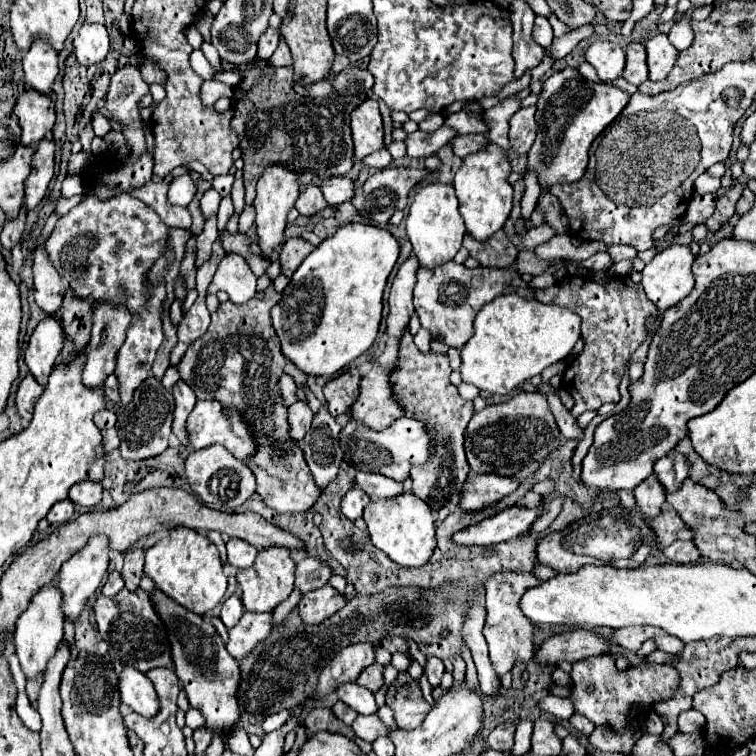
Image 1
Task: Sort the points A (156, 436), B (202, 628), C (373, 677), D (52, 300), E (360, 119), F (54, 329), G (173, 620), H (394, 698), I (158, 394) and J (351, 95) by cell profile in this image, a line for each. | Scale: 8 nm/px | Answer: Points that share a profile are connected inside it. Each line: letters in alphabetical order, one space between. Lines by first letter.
A I
B G
C
D
E
F
H
J

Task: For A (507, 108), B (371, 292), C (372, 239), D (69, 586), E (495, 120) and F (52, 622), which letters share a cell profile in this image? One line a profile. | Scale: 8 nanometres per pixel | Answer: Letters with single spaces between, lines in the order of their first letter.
A E
B C
D
F

